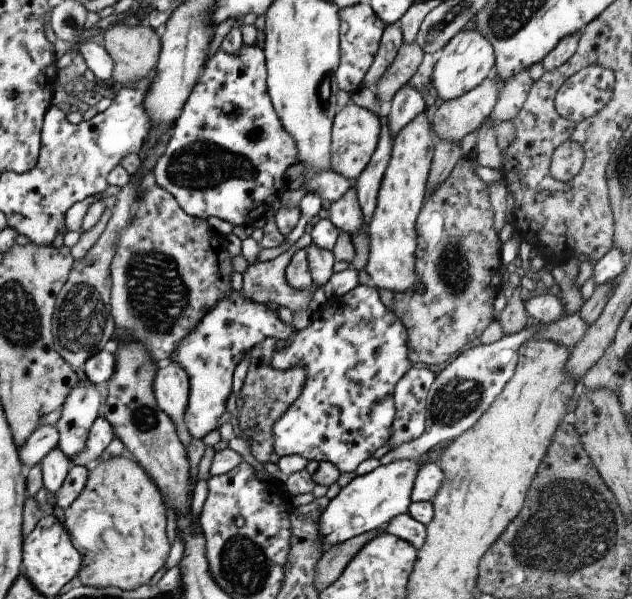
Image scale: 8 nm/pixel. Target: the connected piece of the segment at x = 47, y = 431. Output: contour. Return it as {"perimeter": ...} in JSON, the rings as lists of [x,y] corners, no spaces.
{"perimeter":[[[43,425],[37,427],[24,439],[22,447],[16,449],[19,462],[23,470],[27,470],[50,451],[54,449],[58,443],[58,431],[53,425]]]}

